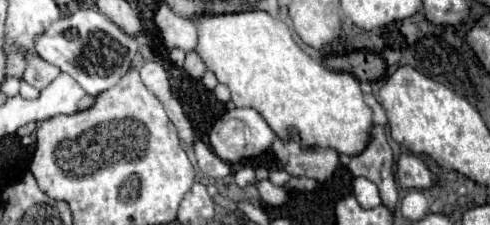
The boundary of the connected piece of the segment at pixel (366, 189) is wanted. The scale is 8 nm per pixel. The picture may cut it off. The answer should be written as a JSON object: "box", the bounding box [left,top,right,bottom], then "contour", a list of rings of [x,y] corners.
{"box":[353,177,381,209],"contour":[[[357,177],[353,181],[353,195],[359,201],[359,205],[363,205],[363,209],[375,209],[381,205],[381,197],[379,197],[379,189],[375,183],[371,183],[365,177]]]}

